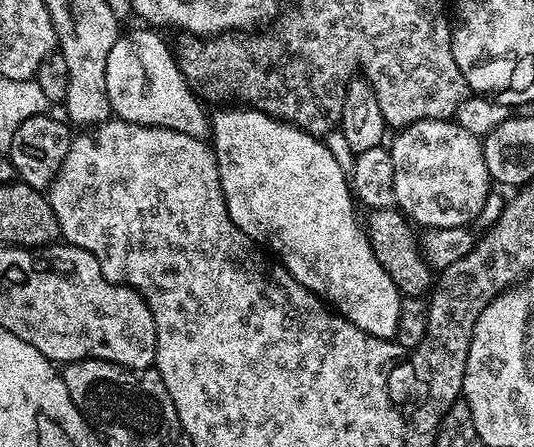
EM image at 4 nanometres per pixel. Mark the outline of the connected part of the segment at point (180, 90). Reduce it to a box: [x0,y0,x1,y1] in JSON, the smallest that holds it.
[107,29,210,139]

